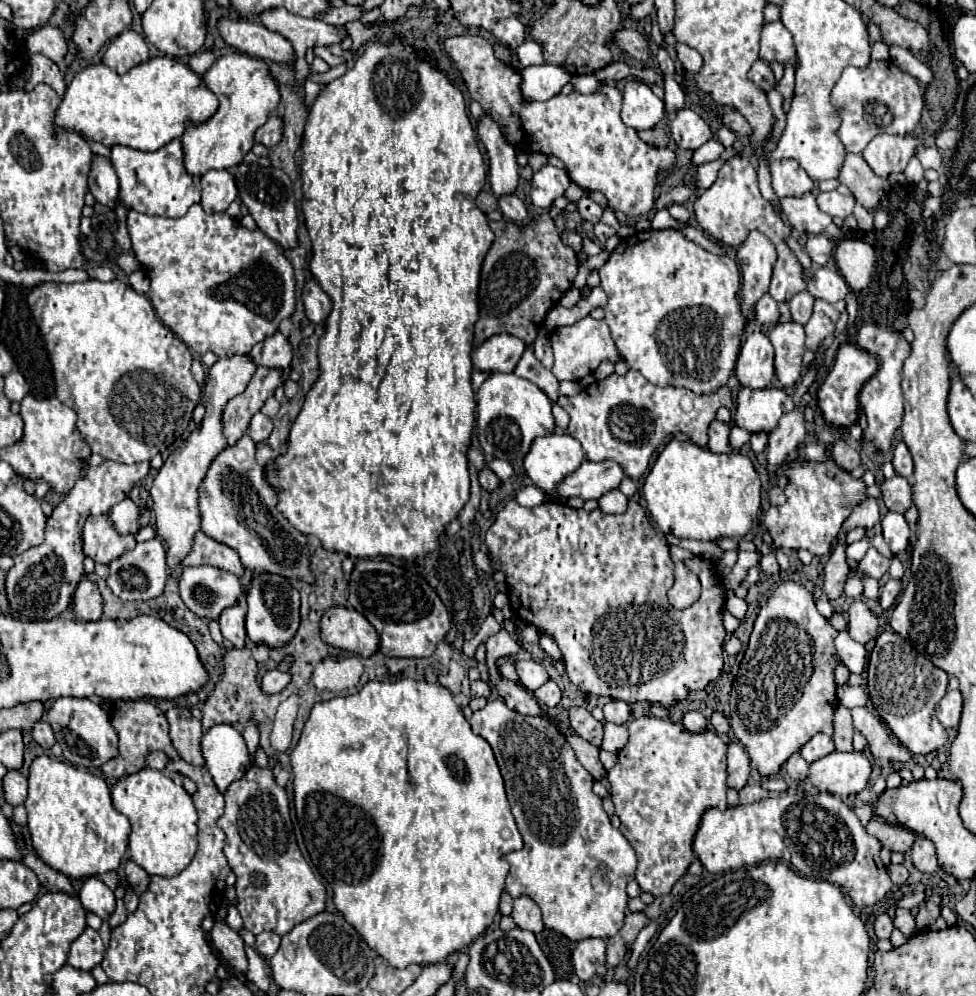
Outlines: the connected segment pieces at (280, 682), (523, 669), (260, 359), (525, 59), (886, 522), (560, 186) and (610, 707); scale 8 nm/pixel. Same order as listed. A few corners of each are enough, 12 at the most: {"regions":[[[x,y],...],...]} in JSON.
{"regions":[[[268,670],[262,678],[262,690],[276,694],[292,680],[290,672]],[[516,660],[520,684],[530,692],[548,682],[536,660]],[[280,330],[250,350],[256,364],[288,368],[292,348]],[[534,40],[516,48],[522,66],[544,64],[542,48]],[[888,512],[882,534],[892,554],[910,545],[910,529],[904,514]],[[546,164],[534,172],[532,204],[548,210],[564,194],[566,170]],[[622,700],[604,704],[606,722],[626,724],[630,706]]]}

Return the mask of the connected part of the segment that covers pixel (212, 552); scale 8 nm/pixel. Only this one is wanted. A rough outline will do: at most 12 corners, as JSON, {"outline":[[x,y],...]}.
{"outline":[[198,532],[186,566],[210,564],[244,574],[240,556]]}

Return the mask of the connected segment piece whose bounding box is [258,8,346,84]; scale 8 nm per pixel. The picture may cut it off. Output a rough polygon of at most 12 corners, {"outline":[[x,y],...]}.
{"outline":[[286,8],[264,10],[268,30],[294,46],[296,80],[305,83],[307,48],[339,44],[342,26],[294,16]]}

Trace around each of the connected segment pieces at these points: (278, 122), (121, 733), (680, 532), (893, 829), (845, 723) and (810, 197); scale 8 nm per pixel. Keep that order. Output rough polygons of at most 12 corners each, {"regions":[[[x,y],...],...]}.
{"regions":[[[270,116],[254,132],[254,142],[274,146],[282,136],[282,118]],[[124,700],[110,714],[120,756],[102,766],[130,776],[162,750],[176,758],[164,712]],[[670,440],[642,492],[662,532],[748,534],[748,456]],[[872,816],[866,830],[884,848],[906,852],[914,832]],[[844,706],[834,714],[834,744],[852,752],[852,716]],[[814,194],[782,198],[796,232],[824,232],[832,218],[816,208]]]}

